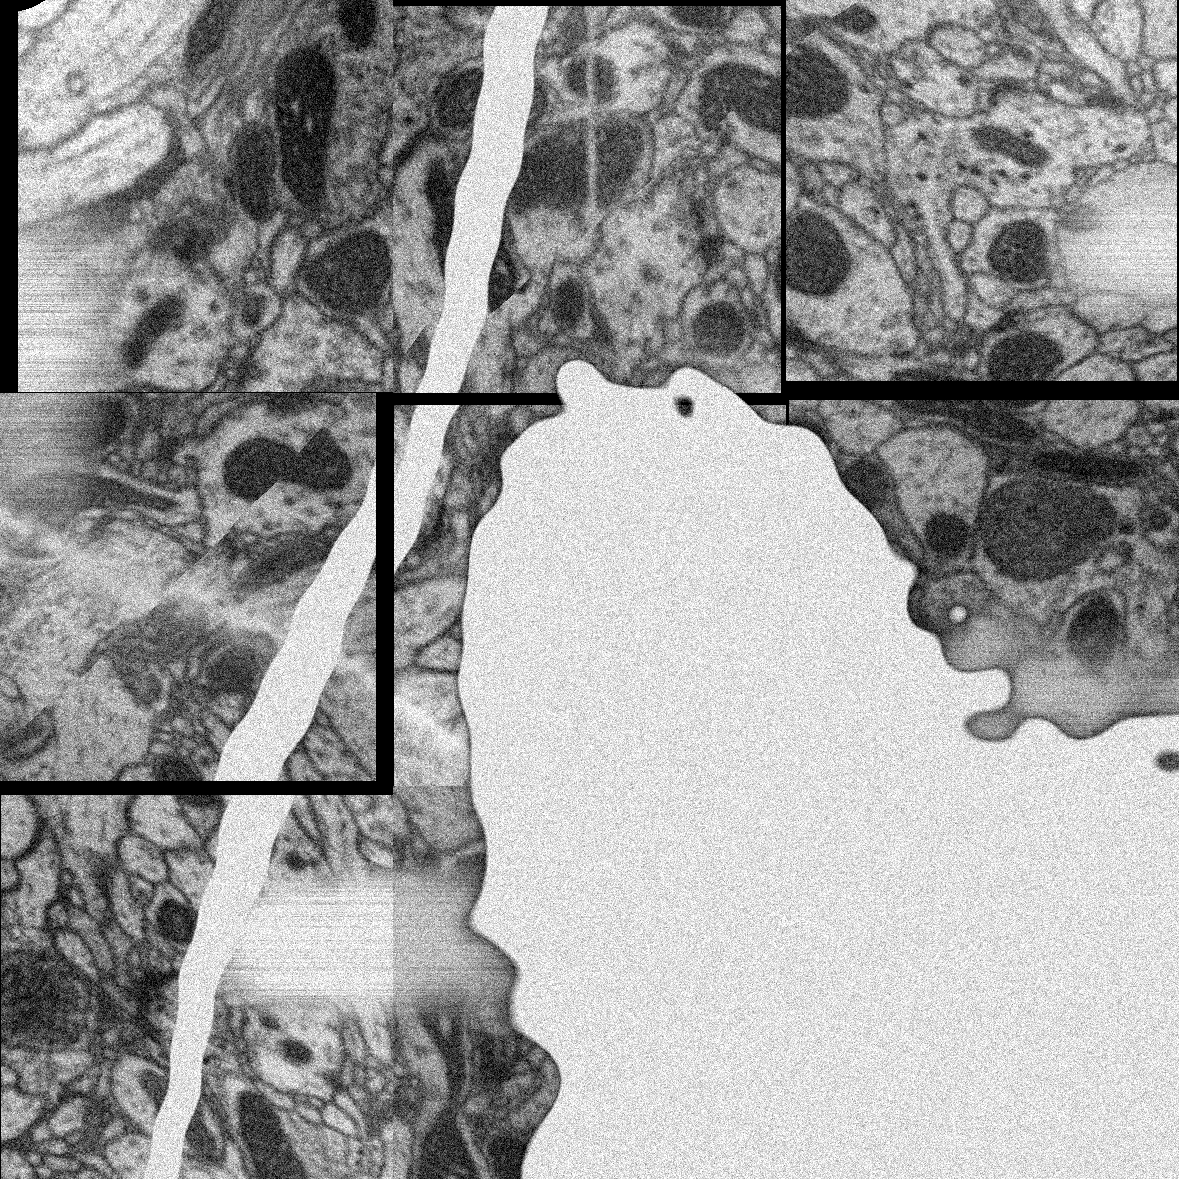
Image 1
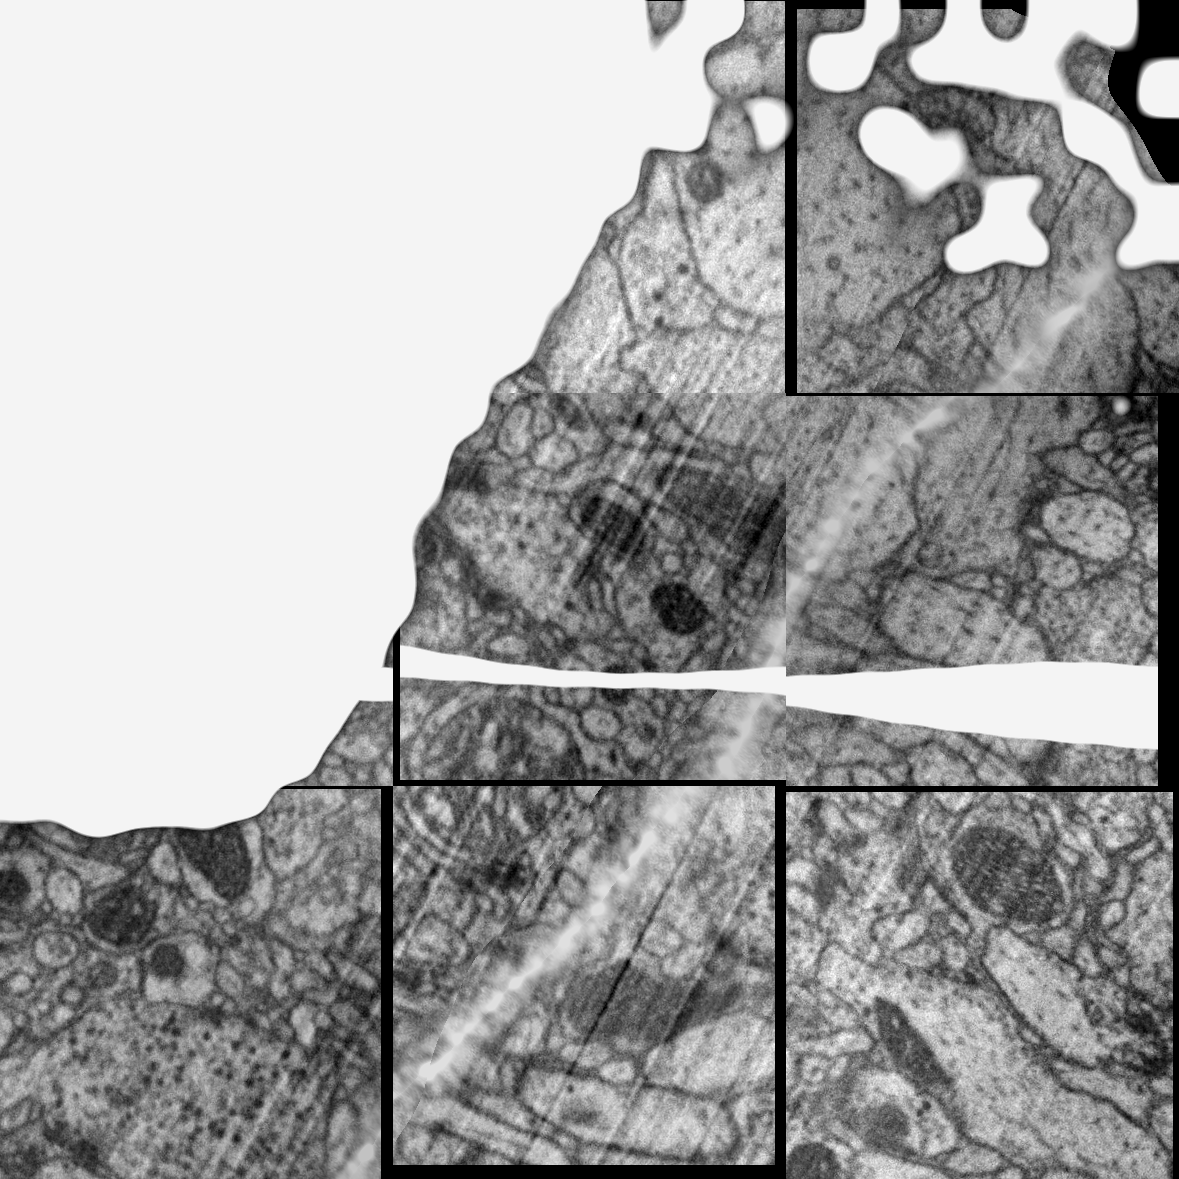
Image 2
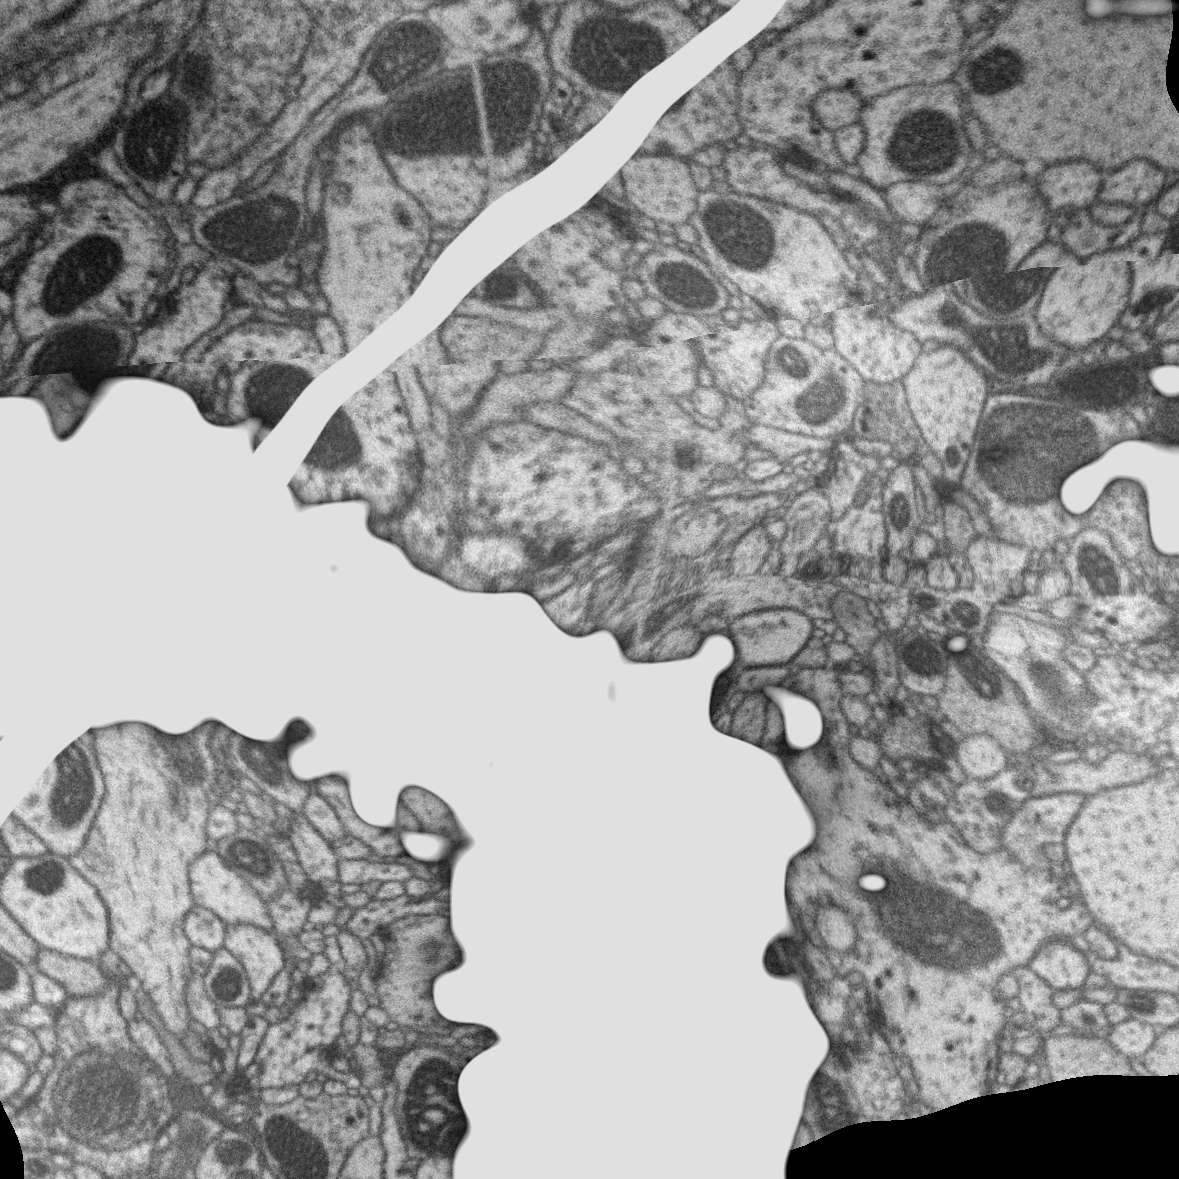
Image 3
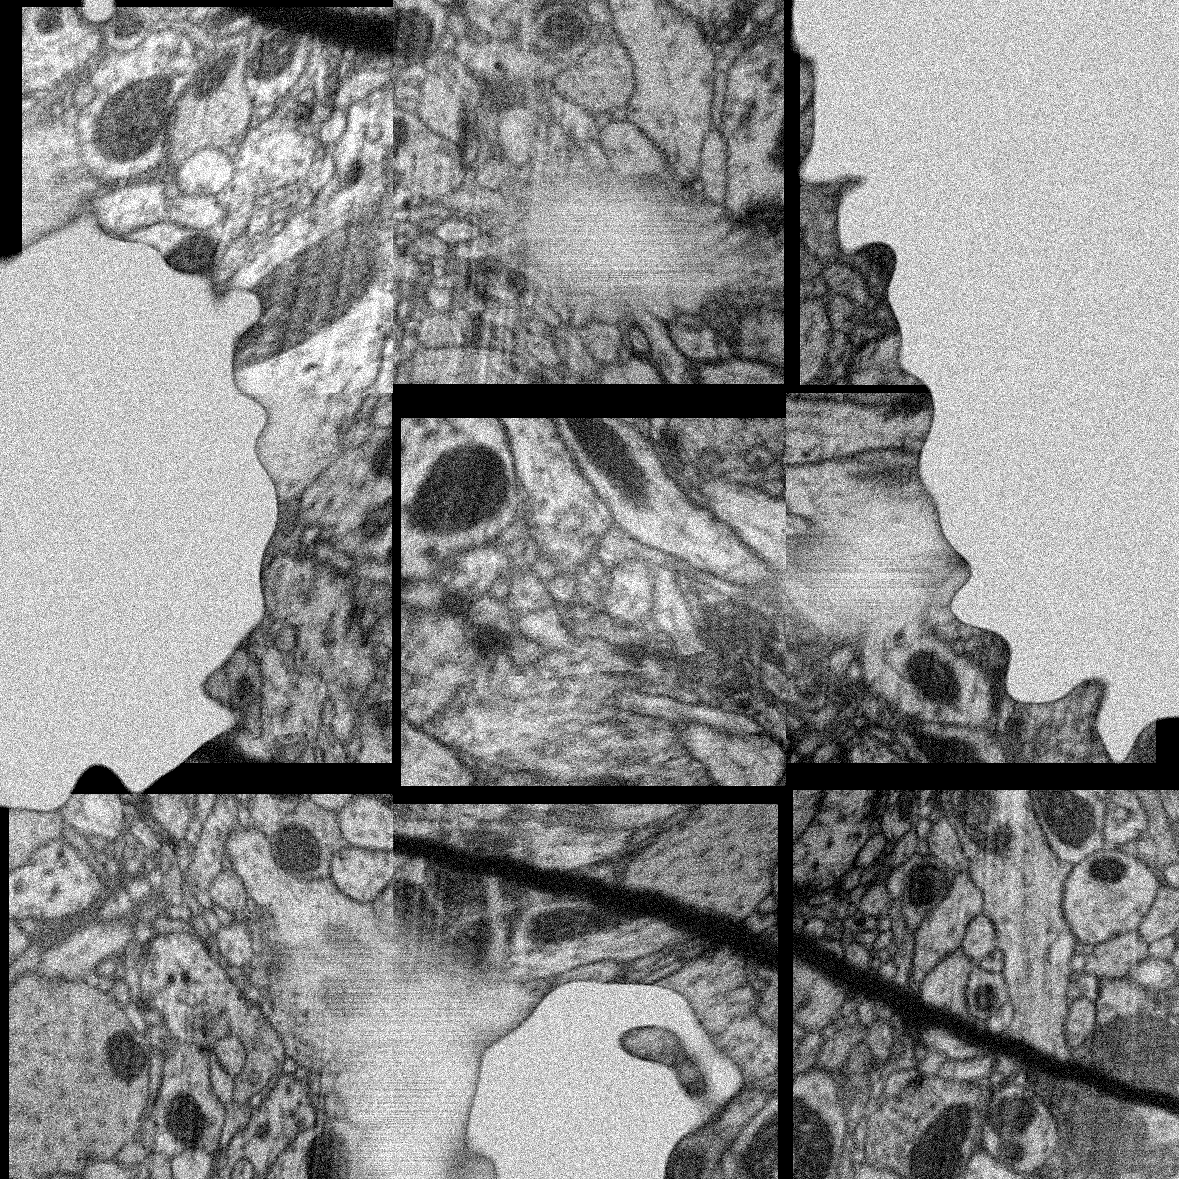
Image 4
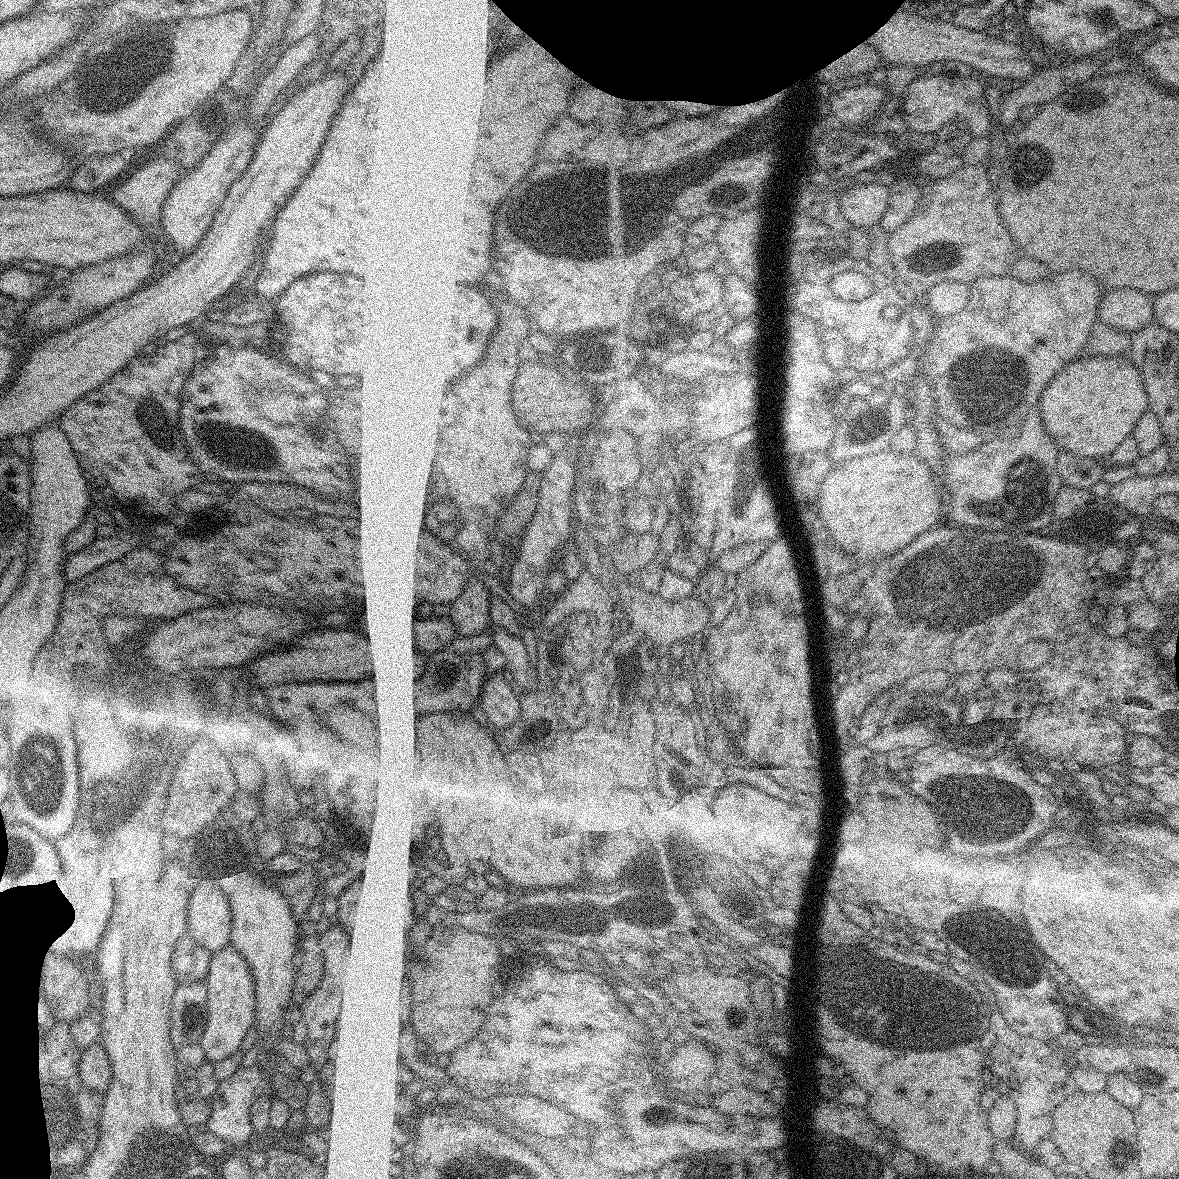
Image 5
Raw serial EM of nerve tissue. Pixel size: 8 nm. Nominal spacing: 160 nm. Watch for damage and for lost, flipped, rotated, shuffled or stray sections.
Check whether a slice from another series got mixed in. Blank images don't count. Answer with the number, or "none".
2

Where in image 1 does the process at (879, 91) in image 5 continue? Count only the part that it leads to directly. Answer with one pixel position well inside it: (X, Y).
(932, 81)

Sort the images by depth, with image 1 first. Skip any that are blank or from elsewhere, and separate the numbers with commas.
1, 3, 4, 5

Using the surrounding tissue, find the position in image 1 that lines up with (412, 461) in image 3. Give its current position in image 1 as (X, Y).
(440, 526)

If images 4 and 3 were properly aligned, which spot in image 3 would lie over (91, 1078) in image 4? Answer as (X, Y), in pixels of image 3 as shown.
(1052, 70)

